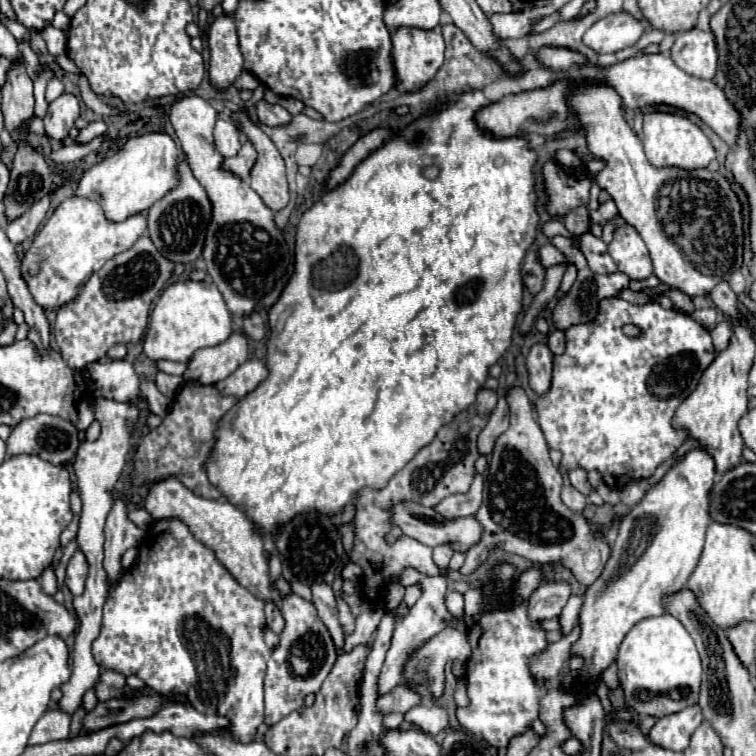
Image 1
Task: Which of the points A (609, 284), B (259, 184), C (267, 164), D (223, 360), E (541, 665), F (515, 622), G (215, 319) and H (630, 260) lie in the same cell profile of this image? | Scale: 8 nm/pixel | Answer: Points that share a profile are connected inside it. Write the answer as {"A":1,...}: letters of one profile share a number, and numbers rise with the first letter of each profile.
{"A":1,"B":2,"C":2,"D":3,"E":4,"F":5,"G":6,"H":7}

